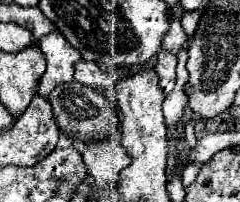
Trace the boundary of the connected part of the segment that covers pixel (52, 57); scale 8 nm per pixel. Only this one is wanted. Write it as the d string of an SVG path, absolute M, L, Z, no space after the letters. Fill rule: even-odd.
M58 29L44 35L38 45L46 57L46 71L36 85L36 95L48 97L56 85L72 81L74 61L80 61L82 57L78 49L74 49Z

